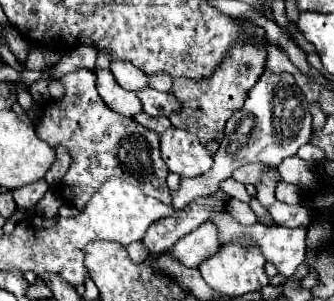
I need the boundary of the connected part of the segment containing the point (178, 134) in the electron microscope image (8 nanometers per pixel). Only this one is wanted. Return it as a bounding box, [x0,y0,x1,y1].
[160,129,212,177]

